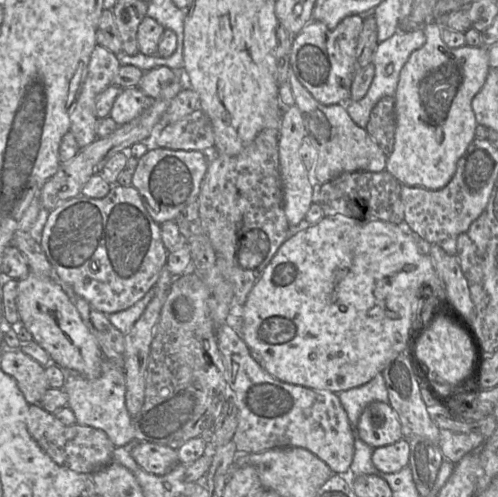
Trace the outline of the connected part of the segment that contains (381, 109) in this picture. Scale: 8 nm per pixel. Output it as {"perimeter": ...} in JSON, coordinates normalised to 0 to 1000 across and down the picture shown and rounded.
{"perimeter":[[[775,193],[747,219],[735,264],[779,316],[791,298],[793,197]]]}

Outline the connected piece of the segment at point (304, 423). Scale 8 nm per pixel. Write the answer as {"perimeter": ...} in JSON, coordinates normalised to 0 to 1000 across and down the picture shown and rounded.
{"perimeter":[[[456,650],[436,660],[436,678],[452,738],[458,803],[464,803],[478,823],[478,855],[466,887],[480,913],[520,911],[562,899],[612,901],[649,926],[671,954],[701,958],[711,918],[711,879],[697,831],[677,791],[631,785],[554,763],[506,716],[480,666]]]}

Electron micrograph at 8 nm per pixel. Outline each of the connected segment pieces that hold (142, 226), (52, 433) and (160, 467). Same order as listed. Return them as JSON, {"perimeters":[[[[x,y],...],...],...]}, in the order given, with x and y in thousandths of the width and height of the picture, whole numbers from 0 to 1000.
{"perimeters":[[[[265,372],[225,376],[209,398],[179,398],[159,390],[157,394],[122,408],[118,414],[98,425],[86,459],[80,493],[106,535],[108,557],[120,569],[139,573],[155,594],[175,604],[193,624],[209,628],[211,632],[251,624],[287,600],[313,571],[325,541],[335,533],[339,511],[339,505],[325,485],[321,451],[303,437],[287,410],[277,382]]],[[[58,815],[52,859],[80,903],[114,936],[155,952],[185,954],[225,928],[229,895],[209,867],[181,857],[131,857],[80,815]]],[[[277,889],[263,918],[287,946],[311,956],[331,956],[363,932],[355,905],[303,889]]]]}

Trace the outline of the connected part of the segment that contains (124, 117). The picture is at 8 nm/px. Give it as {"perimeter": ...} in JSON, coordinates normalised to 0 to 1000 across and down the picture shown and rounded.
{"perimeter":[[[277,175],[251,177],[231,199],[219,233],[237,254],[249,252],[277,235],[307,201]]]}

